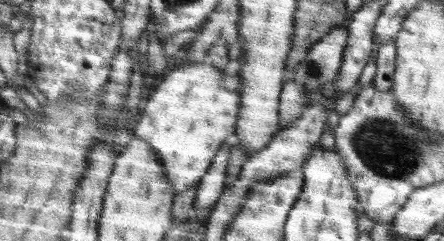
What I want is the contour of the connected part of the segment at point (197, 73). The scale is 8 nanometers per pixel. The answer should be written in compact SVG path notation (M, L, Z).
M208 56L202 58L200 62L190 64L173 61L164 76L162 83L147 98L147 105L143 107L142 117L136 125L134 135L150 143L158 153L159 160L167 170L168 179L178 194L199 184L222 145L233 140L243 106L243 81L238 72L234 77L226 75L226 72L220 72L212 65L212 60Z

